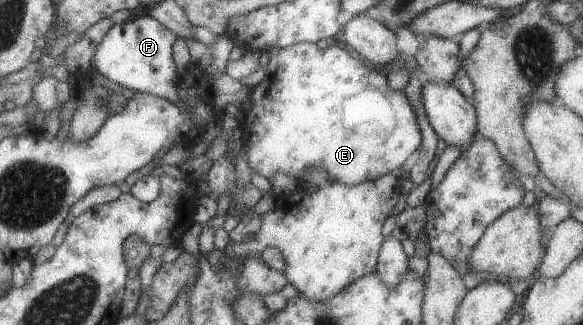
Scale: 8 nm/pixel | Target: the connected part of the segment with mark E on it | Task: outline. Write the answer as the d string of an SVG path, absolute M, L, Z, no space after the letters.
M299 42L289 47L278 49L278 47L268 47L266 51L268 62L265 65L265 73L263 79L256 85L256 89L251 89L250 106L236 112L237 125L243 131L243 146L245 157L249 169L267 180L275 172L283 172L285 175L293 177L295 180L302 175L303 170L310 167L318 168L325 171L331 182L345 184L346 186L354 186L358 183L369 181L387 172L395 172L399 169L409 154L417 150L421 143L421 134L416 122L415 114L411 109L410 103L404 96L402 91L392 91L387 85L386 77L376 71L373 65L365 65L361 63L360 58L348 49L340 49L333 45L324 50L320 50L311 42Z

